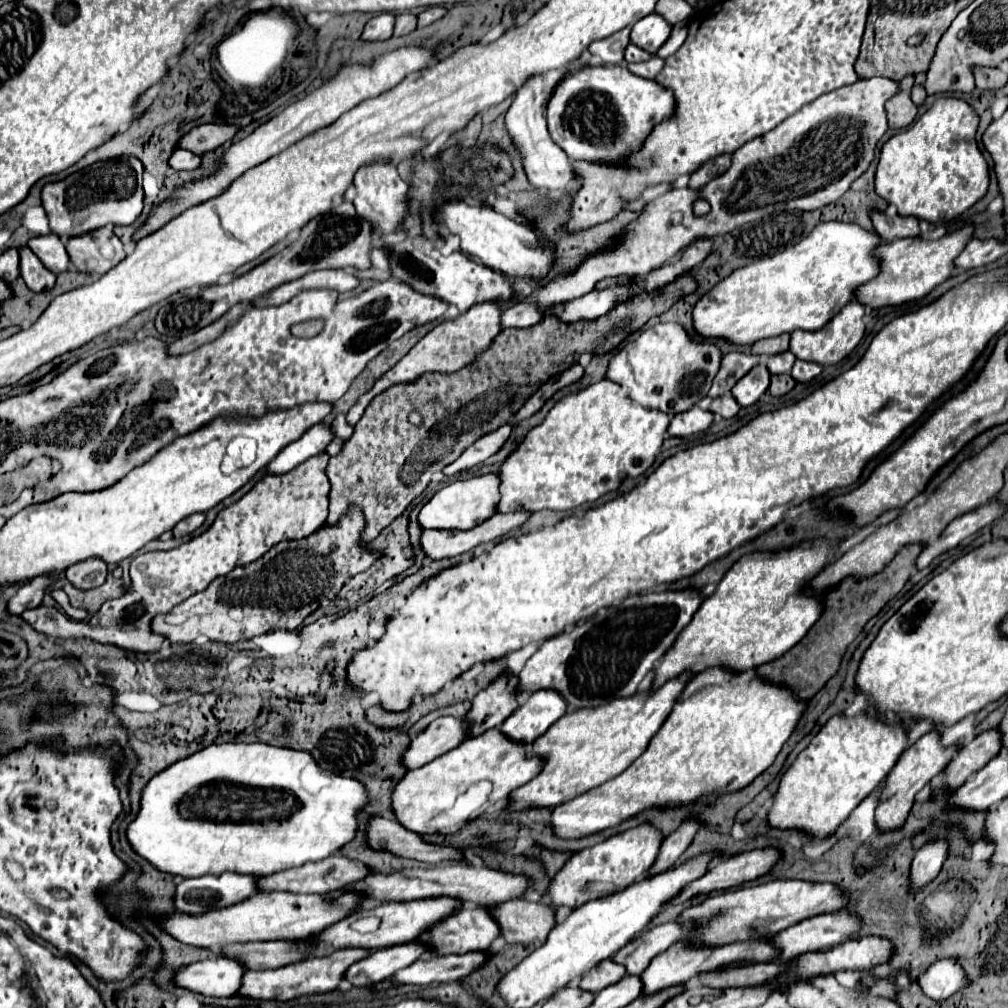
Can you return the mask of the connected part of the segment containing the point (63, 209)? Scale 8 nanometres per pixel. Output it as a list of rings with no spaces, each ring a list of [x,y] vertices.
[[[118,157],[94,163],[78,173],[72,173],[64,181],[44,185],[42,207],[50,219],[50,231],[66,243],[70,237],[80,237],[106,225],[134,223],[144,209],[142,175],[144,167],[136,157]]]

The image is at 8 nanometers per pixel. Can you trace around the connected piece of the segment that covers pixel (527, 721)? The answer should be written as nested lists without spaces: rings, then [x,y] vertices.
[[[538,689],[502,723],[500,731],[520,743],[536,741],[568,709],[566,699],[556,689]]]

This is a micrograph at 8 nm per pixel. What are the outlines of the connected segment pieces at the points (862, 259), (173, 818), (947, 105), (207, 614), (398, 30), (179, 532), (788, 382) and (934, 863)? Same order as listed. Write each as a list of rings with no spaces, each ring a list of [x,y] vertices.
[[[818,223],[802,241],[788,247],[780,247],[771,257],[760,256],[752,265],[736,269],[730,277],[720,281],[720,285],[708,291],[694,307],[694,327],[706,339],[722,337],[738,345],[752,345],[758,339],[776,337],[780,333],[792,333],[794,329],[818,331],[856,297],[856,289],[860,285],[864,285],[880,273],[880,259],[874,253],[880,247],[880,243],[882,239],[878,233],[868,231],[856,223]]]
[[[220,743],[220,745],[210,745],[186,759],[176,761],[174,765],[160,771],[158,775],[154,775],[148,781],[148,785],[144,787],[144,793],[142,793],[140,813],[128,827],[128,841],[138,855],[148,859],[154,867],[158,867],[164,873],[182,875],[182,877],[202,877],[202,875],[222,875],[226,871],[234,871],[234,873],[250,873],[250,875],[264,877],[264,875],[272,875],[272,873],[278,873],[284,869],[300,867],[308,861],[320,861],[320,859],[326,859],[326,857],[338,853],[346,843],[350,843],[356,837],[356,833],[360,829],[360,817],[368,803],[370,803],[368,789],[364,787],[362,781],[352,779],[352,777],[342,777],[338,773],[330,773],[330,771],[322,769],[314,761],[314,757],[306,751],[274,747],[268,743]]]
[[[938,97],[922,117],[882,145],[876,193],[896,205],[900,215],[914,215],[930,223],[950,221],[964,213],[984,197],[990,185],[988,163],[976,143],[978,123],[980,117],[964,99]]]
[[[352,505],[338,523],[322,525],[300,541],[280,541],[250,565],[240,565],[216,577],[204,591],[194,593],[170,613],[156,615],[152,631],[166,635],[170,643],[192,643],[200,635],[210,641],[236,643],[270,629],[298,629],[320,603],[332,601],[338,595],[348,577],[366,571],[382,557],[380,551],[372,551],[362,541],[364,527],[362,509]]]
[[[398,13],[396,15],[396,25],[394,25],[394,37],[408,35],[416,29],[416,15],[412,13]]]
[[[192,513],[190,517],[186,517],[184,521],[180,521],[180,525],[174,527],[174,537],[182,537],[192,533],[194,529],[198,529],[204,523],[204,513]]]
[[[772,375],[772,381],[770,381],[768,391],[770,391],[772,395],[784,395],[784,393],[788,393],[794,385],[796,385],[796,381],[794,381],[790,375]]]
[[[940,837],[940,839],[930,839],[928,843],[924,843],[912,861],[912,889],[920,889],[924,887],[930,879],[934,879],[948,855],[948,845],[950,841]]]

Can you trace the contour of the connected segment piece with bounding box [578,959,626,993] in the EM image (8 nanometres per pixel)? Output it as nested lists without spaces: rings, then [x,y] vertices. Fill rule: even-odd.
[[[604,959],[600,965],[596,965],[594,969],[590,969],[588,975],[584,975],[580,979],[578,987],[586,989],[586,991],[592,991],[592,993],[598,993],[604,987],[620,981],[624,975],[626,975],[624,965],[616,963],[614,959]]]

